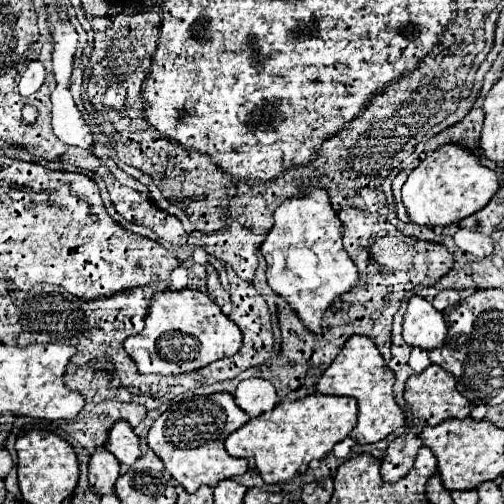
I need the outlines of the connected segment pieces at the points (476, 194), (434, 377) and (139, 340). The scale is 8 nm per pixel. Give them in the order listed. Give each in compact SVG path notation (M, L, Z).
M443 145L409 173L409 179L403 185L403 205L413 223L445 227L483 209L497 191L497 171L485 167L481 155L473 155L459 145Z
M429 365L423 373L411 375L407 379L405 401L409 405L409 411L415 415L415 419L419 419L423 425L439 425L441 421L451 417L463 419L463 417L469 417L469 411L471 411L471 403L455 389L453 375L445 373L439 365Z
M161 291L151 299L145 329L125 339L125 351L135 361L139 373L181 375L207 367L209 363L233 357L241 347L239 327L221 313L213 299L201 291Z

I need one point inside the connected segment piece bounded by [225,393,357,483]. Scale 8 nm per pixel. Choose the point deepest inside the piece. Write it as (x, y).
(294, 433)

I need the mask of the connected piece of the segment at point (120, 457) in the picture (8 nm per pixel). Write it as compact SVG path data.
M117 421L113 425L105 449L111 451L117 457L117 461L123 465L133 465L141 457L139 439L127 421Z

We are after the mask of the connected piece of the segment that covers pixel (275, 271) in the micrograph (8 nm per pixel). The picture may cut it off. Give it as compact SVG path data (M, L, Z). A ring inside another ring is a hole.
M313 187L305 197L285 199L273 217L275 225L261 245L261 253L267 261L267 283L291 305L307 331L319 333L321 317L333 299L351 291L359 281L357 267L343 249L343 225L331 209L327 191Z

